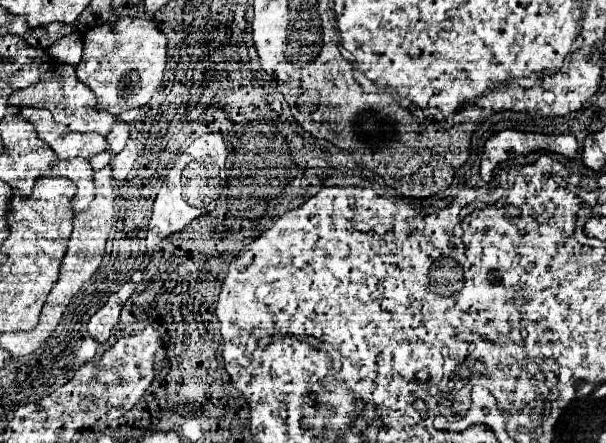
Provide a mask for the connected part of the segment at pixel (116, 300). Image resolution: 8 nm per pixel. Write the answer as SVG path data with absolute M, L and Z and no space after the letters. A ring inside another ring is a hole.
M121 287L115 295L109 297L109 301L91 317L87 329L89 329L89 335L93 339L97 339L99 343L105 343L111 335L111 329L115 327L117 319L119 319L119 313L121 313L121 307L127 303L131 295L131 287Z

